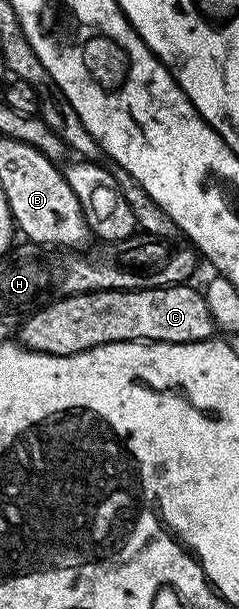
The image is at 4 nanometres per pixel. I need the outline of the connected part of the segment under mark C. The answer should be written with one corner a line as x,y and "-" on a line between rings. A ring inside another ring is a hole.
178,283
172,287
150,287
144,291
89,291
86,295
70,295
64,299
56,299
42,307
39,310
28,315
22,320
21,326
17,332
17,339
22,346
29,351
40,351
46,355
76,355
82,351
88,351
94,347
100,347
106,343
196,343
212,338
216,334
217,328
213,317
209,313
207,305
207,296
202,290
191,287
187,283

